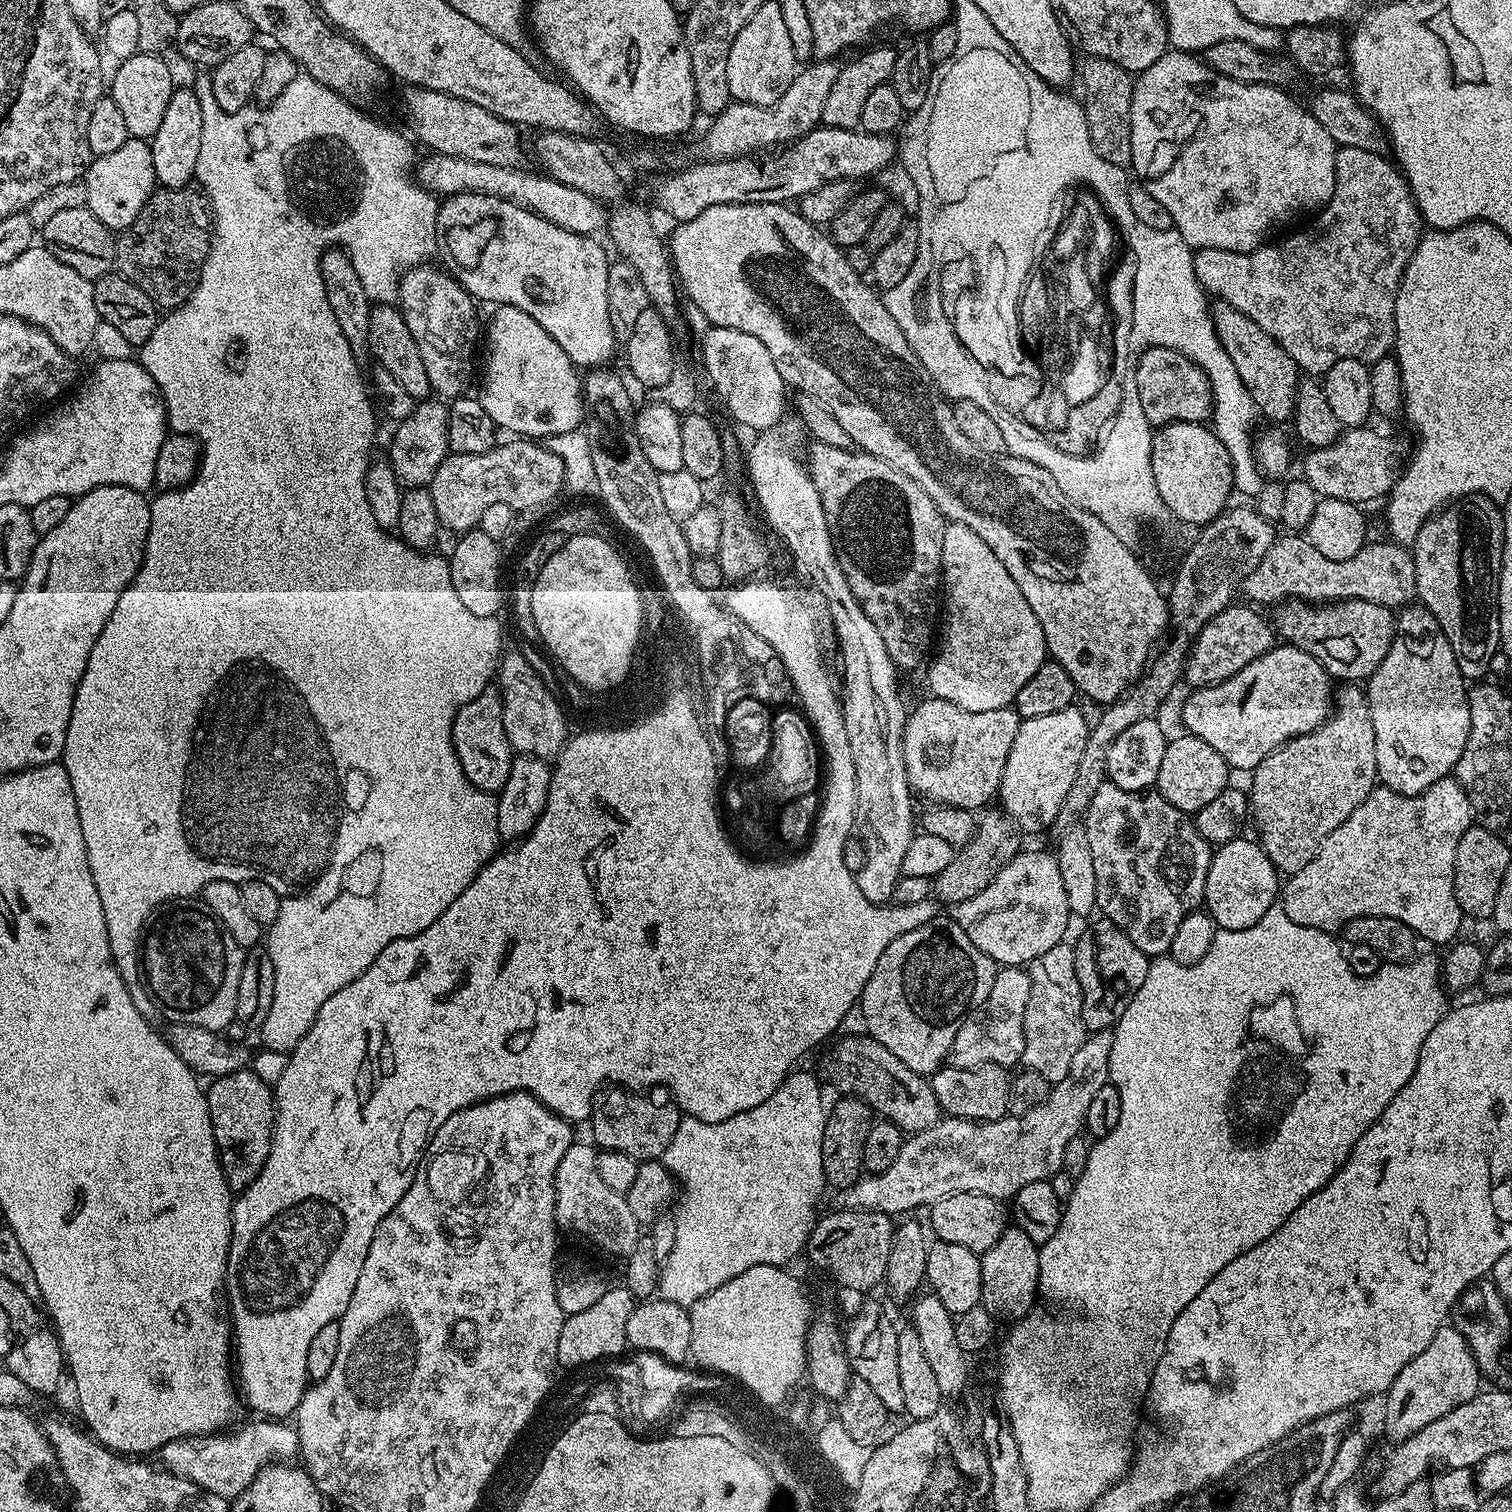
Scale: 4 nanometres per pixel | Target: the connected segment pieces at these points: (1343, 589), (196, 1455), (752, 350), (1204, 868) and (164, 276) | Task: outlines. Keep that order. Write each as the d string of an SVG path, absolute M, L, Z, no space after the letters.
M1284 534L1284 537L1281 535L1276 538L1266 551L1262 562L1259 562L1244 580L1242 592L1245 592L1253 600L1249 601L1256 606L1261 606L1260 604L1279 606L1289 600L1307 600L1310 604L1331 604L1338 600L1365 600L1399 610L1411 605L1417 599L1414 562L1411 551L1405 545L1395 542L1365 543L1364 547L1358 550L1358 554L1335 560L1326 558L1326 554L1321 554L1307 538L1300 534Z
M256 1418L253 1424L244 1424L241 1428L233 1427L231 1430L221 1430L210 1436L184 1436L181 1440L166 1442L158 1450L159 1467L173 1472L178 1478L186 1478L202 1490L210 1494L218 1494L223 1500L229 1502L236 1499L254 1482L254 1478L269 1462L292 1462L297 1459L300 1451L300 1442L295 1427L288 1422L277 1422L272 1418Z
M716 327L708 330L700 348L704 368L731 416L740 424L765 431L785 417L788 387L771 357L769 350L752 334L734 327Z
M1111 782L1098 786L1090 798L1082 827L1094 857L1099 915L1121 928L1149 958L1167 954L1178 922L1204 903L1213 845L1198 834L1186 813L1170 806L1159 792L1131 792Z
M195 183L185 184L182 188L157 187L146 206L138 210L138 218L134 218L134 222L130 222L130 226L116 236L115 271L134 282L134 286L138 286L146 298L156 303L157 309L180 308L192 297L192 291L198 286L202 266L212 248L213 227L212 210L203 188Z

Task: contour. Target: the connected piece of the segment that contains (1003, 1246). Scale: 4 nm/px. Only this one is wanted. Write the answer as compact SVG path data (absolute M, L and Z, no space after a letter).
M1007 1227L1002 1237L998 1238L998 1242L981 1255L981 1307L1000 1322L1015 1322L1024 1317L1037 1298L1037 1282L1040 1281L1039 1261L1039 1245L1032 1242L1020 1228Z

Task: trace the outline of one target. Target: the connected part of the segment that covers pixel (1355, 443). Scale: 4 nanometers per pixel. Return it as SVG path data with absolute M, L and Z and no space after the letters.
M1372 426L1341 431L1340 437L1330 446L1309 451L1307 454L1309 456L1304 460L1302 476L1310 482L1310 486L1314 486L1317 497L1325 500L1348 500L1357 506L1364 506L1367 500L1376 500L1379 496L1380 499L1387 497L1406 463L1406 456L1400 453L1399 442L1375 432Z

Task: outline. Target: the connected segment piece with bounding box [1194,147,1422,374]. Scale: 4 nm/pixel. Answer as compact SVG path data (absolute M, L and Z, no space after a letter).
M1337 147L1334 194L1309 232L1296 232L1281 244L1269 243L1252 252L1195 249L1194 274L1205 293L1225 300L1266 330L1294 358L1301 373L1323 374L1342 358L1373 362L1393 351L1396 295L1406 266L1420 245L1422 217L1404 173L1391 159L1384 159L1388 158L1379 152Z

